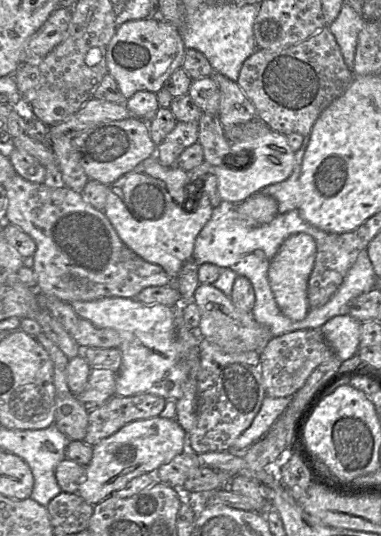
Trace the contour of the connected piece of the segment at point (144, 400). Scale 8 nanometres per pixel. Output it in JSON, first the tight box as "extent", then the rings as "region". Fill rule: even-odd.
{"extent":[83,394,166,446],"region":[[[154,394],[114,395],[100,407],[89,411],[83,442],[94,446],[130,422],[159,416],[165,405],[166,399]]]}

